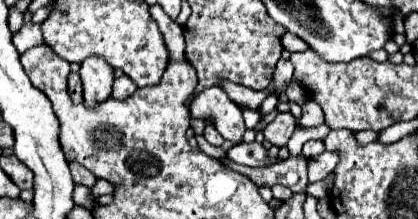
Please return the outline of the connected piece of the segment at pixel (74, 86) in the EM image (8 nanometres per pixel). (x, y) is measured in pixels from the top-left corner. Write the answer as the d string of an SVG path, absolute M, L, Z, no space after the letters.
M70 73L68 77L68 91L74 103L82 103L82 83L80 83L80 75L78 73Z

